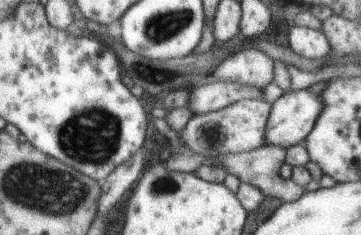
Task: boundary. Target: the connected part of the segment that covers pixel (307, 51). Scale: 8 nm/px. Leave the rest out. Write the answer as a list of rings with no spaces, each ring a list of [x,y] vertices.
[[[293,24],[289,28],[287,40],[293,52],[307,60],[323,58],[332,50],[322,29],[315,30]]]

